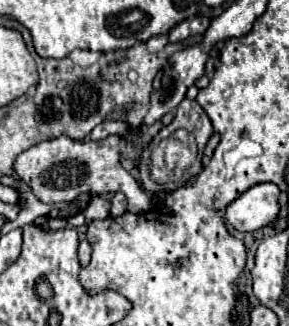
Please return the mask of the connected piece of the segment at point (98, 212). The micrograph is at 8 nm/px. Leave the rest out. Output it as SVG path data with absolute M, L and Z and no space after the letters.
M91 197L89 207L85 209L85 219L95 221L95 219L105 219L109 213L109 201L105 197Z

